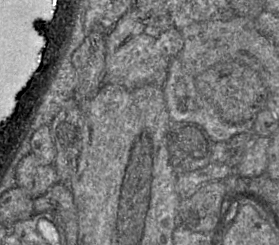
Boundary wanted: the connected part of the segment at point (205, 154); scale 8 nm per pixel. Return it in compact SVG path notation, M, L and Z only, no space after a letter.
M169 118L169 126L168 126L168 130L166 133L166 146L167 146L167 150L169 153L170 164L172 165L172 167L176 173L184 173L184 172L188 172L188 171L194 171L194 170L203 168L206 165L208 165L211 162L211 154L212 154L212 150L213 150L213 144L214 144L214 142L211 140L208 133L201 125L199 125L197 123L193 123L193 122L171 122L170 118Z

